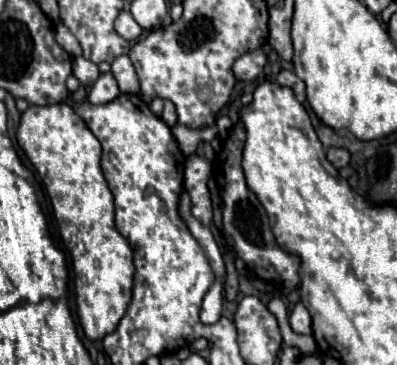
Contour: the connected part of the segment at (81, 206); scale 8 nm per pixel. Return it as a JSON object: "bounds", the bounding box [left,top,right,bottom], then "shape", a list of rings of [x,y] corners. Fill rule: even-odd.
{"bounds":[16,104,134,340],"shape":[[[68,104],[28,106],[28,110],[20,118],[16,138],[46,186],[60,236],[64,240],[64,246],[70,250],[72,268],[74,268],[76,306],[78,306],[78,318],[84,328],[84,334],[90,340],[104,338],[116,328],[116,324],[126,312],[126,306],[132,296],[134,264],[132,264],[132,250],[128,240],[124,240],[124,236],[120,236],[120,232],[114,226],[114,196],[100,168],[100,156],[102,156],[100,140],[92,134],[86,122]]]}

